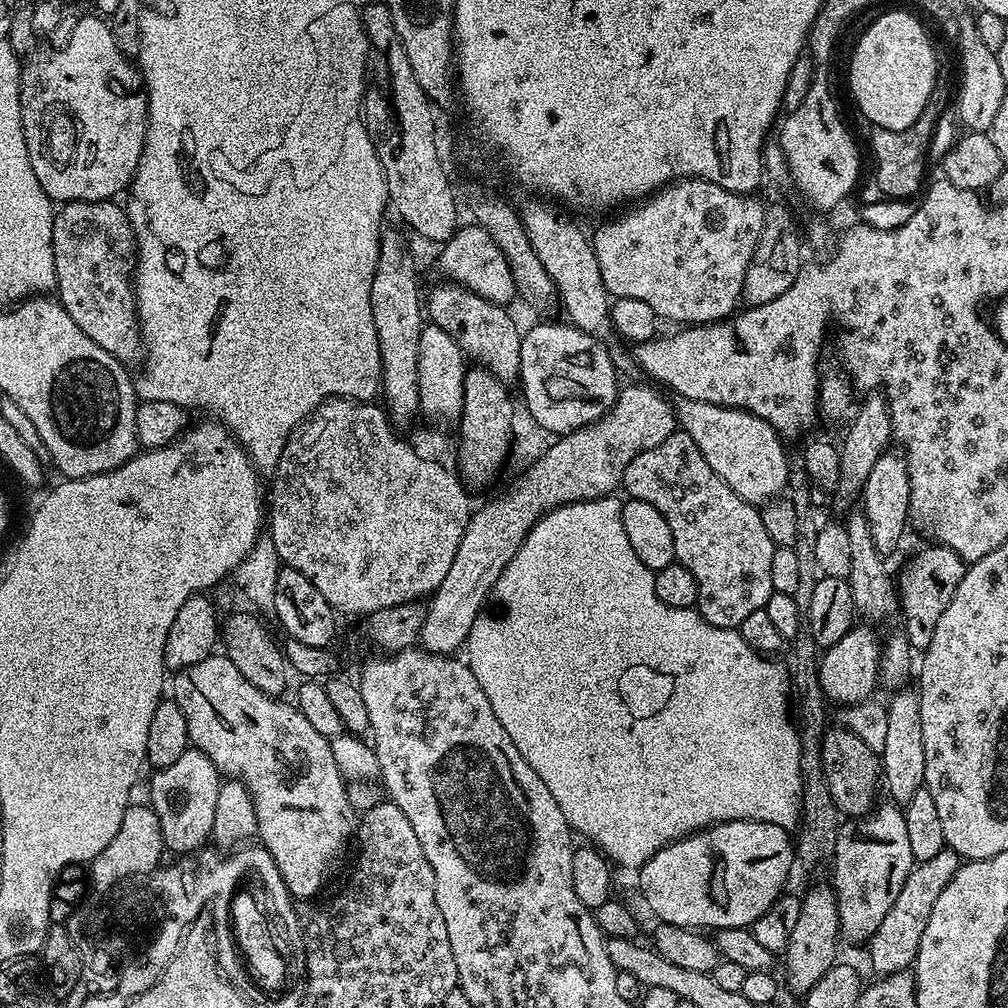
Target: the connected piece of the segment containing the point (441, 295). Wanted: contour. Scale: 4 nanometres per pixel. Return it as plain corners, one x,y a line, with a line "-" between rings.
451,282
440,283
444,284
434,285
429,292
427,289
427,319
450,334
450,337
460,344
462,352
469,361
489,368
503,382
510,382
512,379
515,381
520,371
519,350
522,328
519,328
512,321
512,316
508,313
509,309
494,302
486,302
486,298
478,298
478,294
474,294
470,290
460,287
459,284
453,284

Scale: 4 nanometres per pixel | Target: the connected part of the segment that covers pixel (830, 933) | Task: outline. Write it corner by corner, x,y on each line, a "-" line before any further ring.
828,882
816,884
808,893
803,893
798,922
794,922
794,930
790,930
790,942
782,953
784,964
788,967
790,991
797,994
810,991
814,982
818,982
818,978
822,978
822,974
826,974
826,970
830,970
837,963
836,940
840,939
836,890

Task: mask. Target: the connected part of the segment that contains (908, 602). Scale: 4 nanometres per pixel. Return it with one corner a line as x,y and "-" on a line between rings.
928,546
924,548
908,565
904,568
904,573
898,576
898,612
904,615
904,625
902,631
908,640
909,648
913,650
923,650
930,646
930,638
934,638
934,626
938,626
938,618
942,618
942,610
950,606
950,598
954,598
954,590
958,590
958,582
962,582
966,561
954,550
939,546

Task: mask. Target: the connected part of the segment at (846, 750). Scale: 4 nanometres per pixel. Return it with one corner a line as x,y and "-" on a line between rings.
843,726
829,727
822,744
822,766
825,767
826,782
839,811
848,818
859,818
871,812
877,803
876,791
881,791
881,757
858,734

